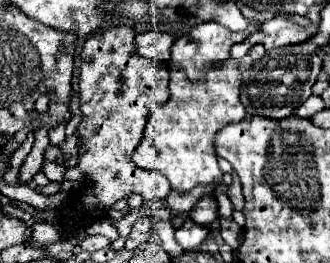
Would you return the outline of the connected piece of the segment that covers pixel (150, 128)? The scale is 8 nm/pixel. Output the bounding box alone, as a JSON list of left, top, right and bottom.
[133,62,247,192]

